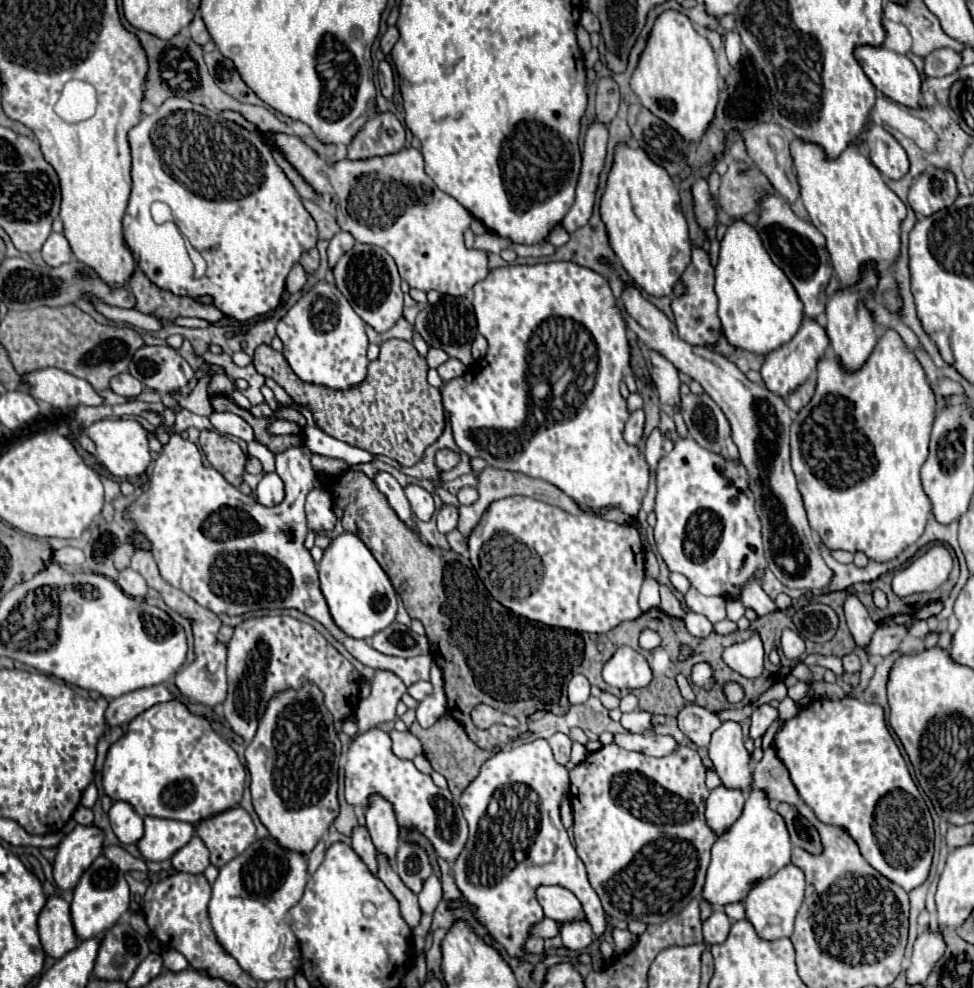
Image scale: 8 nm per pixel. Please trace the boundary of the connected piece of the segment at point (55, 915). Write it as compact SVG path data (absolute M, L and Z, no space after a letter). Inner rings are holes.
M48 897L38 917L38 935L46 955L54 959L64 957L76 947L78 939L70 919L70 905L62 897Z

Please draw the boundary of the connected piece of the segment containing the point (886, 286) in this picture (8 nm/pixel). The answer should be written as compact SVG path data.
M794 137L790 141L790 155L800 185L800 199L812 225L826 237L826 247L840 283L854 285L860 279L860 267L868 261L876 261L880 271L876 295L884 299L892 313L898 313L902 301L892 269L900 251L900 223L906 217L906 205L884 183L882 173L870 163L858 143L850 143L840 157L830 159L818 143Z

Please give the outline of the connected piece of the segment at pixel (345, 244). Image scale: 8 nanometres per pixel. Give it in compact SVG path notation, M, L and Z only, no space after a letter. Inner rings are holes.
M340 231L340 233L336 233L332 239L330 239L330 245L328 245L328 265L330 267L334 267L334 263L346 253L346 251L350 251L352 247L354 247L354 237L350 235L350 233L346 233L346 231Z

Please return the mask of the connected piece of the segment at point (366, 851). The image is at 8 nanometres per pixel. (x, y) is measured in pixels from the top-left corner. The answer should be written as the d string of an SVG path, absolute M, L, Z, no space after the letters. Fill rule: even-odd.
M356 825L352 829L352 849L362 857L362 861L370 867L370 871L376 873L376 867L374 867L374 855L376 855L376 847L370 839L370 833L364 825Z

